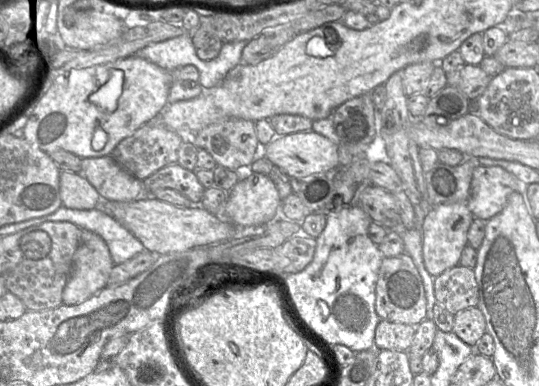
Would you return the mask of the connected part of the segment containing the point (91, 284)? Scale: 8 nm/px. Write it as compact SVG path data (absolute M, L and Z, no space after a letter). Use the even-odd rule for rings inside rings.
M82 229L71 274L63 289L62 303L77 305L98 293L107 286L113 266L106 242L94 232Z

